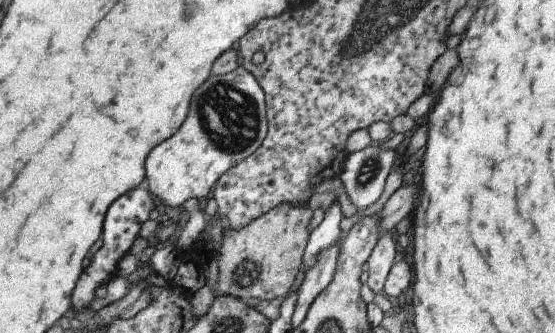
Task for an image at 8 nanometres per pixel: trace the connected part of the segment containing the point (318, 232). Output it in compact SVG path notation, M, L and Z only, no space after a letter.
M333 202L327 209L323 220L315 229L312 230L308 237L308 242L302 257L305 263L305 271L309 269L316 260L316 255L330 245L333 245L337 240L341 240L341 219L343 218L339 202Z

